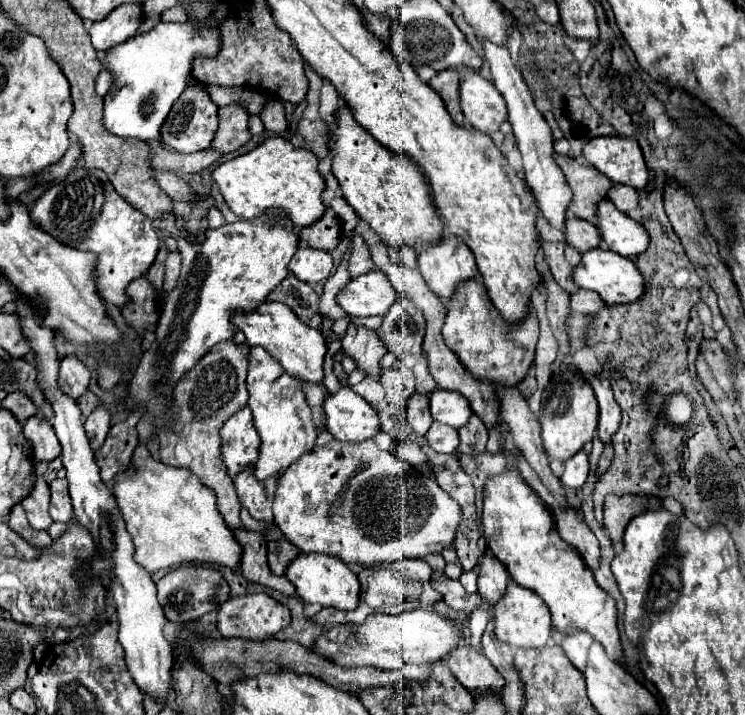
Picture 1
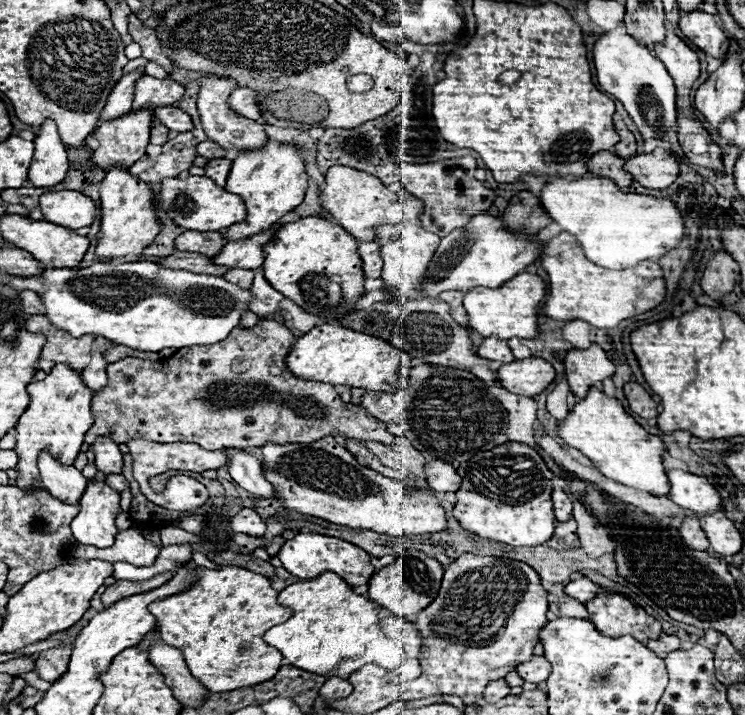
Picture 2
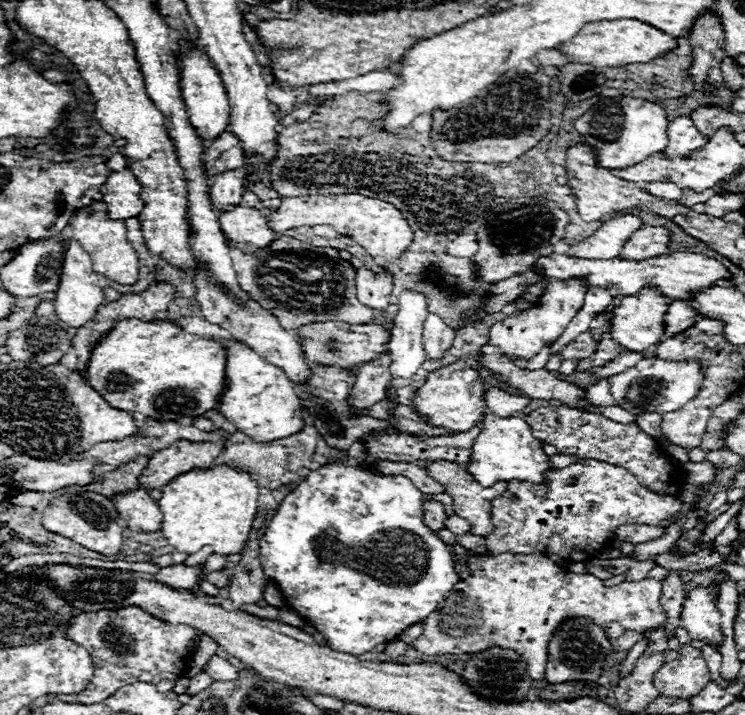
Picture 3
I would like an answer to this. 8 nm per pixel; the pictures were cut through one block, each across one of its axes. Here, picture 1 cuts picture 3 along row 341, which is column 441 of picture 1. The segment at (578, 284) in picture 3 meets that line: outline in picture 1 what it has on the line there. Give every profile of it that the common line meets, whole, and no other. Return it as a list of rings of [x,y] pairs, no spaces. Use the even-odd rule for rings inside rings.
[[[332,440],[326,446],[314,446],[312,452],[304,454],[296,464],[292,464],[292,468],[288,468],[280,478],[278,478],[278,490],[276,490],[276,498],[274,498],[274,522],[276,526],[282,530],[284,536],[288,536],[288,540],[300,548],[302,552],[320,552],[320,554],[334,554],[340,560],[344,560],[346,564],[362,564],[362,566],[372,566],[372,564],[390,564],[402,558],[426,558],[428,554],[442,554],[446,548],[452,548],[454,538],[456,538],[456,530],[460,526],[462,520],[462,508],[460,504],[450,498],[436,482],[432,476],[422,476],[414,466],[410,466],[408,462],[396,458],[392,452],[384,452],[380,450],[372,440],[364,440],[364,444],[340,444],[338,440]]]

